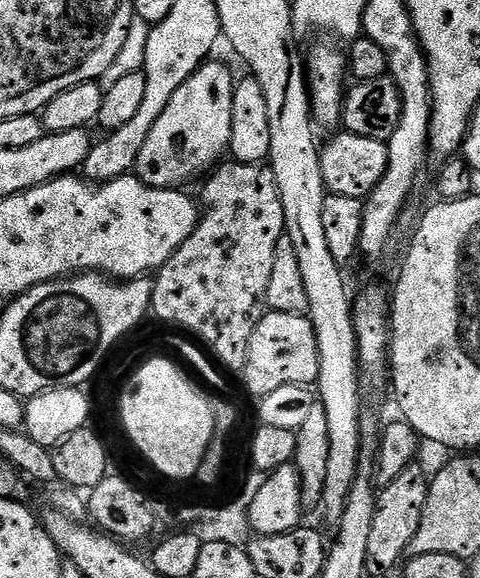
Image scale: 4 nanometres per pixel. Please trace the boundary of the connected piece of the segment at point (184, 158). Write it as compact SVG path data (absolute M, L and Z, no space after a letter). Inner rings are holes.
M216 60L205 61L194 76L174 91L170 103L166 103L166 111L162 111L162 115L158 115L158 123L150 127L150 135L146 135L142 151L138 151L134 170L135 176L150 187L184 187L191 177L207 174L221 160L219 157L229 152L234 76Z

